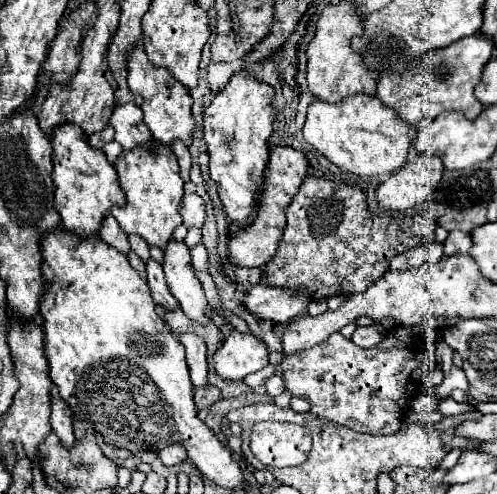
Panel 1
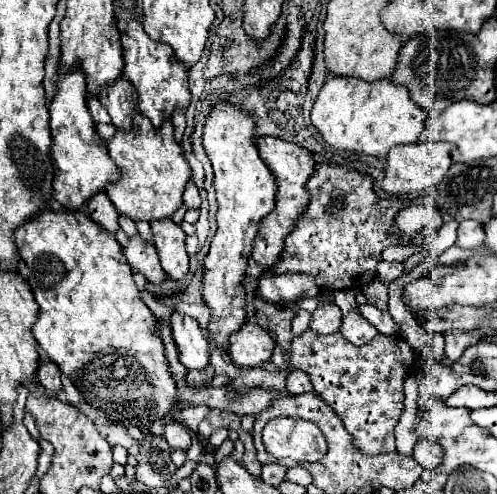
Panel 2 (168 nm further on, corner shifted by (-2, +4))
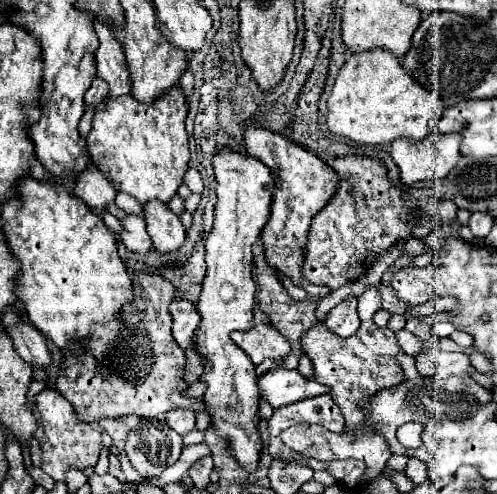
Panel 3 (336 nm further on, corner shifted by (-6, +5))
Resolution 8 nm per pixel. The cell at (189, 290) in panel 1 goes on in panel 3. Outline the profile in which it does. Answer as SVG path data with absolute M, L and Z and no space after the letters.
M150 201L146 209L146 231L154 243L154 249L162 255L178 251L186 243L186 231L180 219L160 201Z

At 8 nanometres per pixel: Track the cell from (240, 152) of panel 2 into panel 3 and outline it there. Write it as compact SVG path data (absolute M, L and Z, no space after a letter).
M222 147L212 159L216 177L216 219L206 241L206 277L198 301L202 317L196 329L196 349L210 365L204 365L202 381L208 385L204 399L216 431L230 441L236 461L252 471L260 455L258 437L258 385L250 357L232 343L232 331L248 331L254 327L254 281L252 281L252 247L270 217L274 173L256 157L242 155L230 147Z

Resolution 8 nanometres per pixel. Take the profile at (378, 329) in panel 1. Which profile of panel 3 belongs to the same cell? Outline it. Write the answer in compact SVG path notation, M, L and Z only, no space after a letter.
M346 297L340 305L336 305L328 317L324 319L326 327L334 333L338 333L340 337L350 337L356 333L356 329L360 327L360 317L356 311L358 299L356 297Z

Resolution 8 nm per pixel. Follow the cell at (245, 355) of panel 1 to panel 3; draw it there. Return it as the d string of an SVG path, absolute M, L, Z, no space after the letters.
M262 323L250 331L236 331L232 333L232 341L250 355L254 365L268 357L278 359L290 353L288 339L284 339L282 333L278 333L278 329L274 329L270 323Z

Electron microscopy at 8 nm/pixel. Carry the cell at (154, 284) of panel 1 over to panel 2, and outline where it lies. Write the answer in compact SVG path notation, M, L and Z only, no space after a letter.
M138 234L128 238L128 244L124 246L124 256L132 268L138 268L146 276L146 280L154 284L160 284L164 280L166 274L160 268L156 248L150 242L142 240Z

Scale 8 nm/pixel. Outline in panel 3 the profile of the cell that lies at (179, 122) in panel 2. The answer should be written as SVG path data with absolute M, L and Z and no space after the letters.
M186 69L184 75L180 77L180 89L184 91L186 99L190 99L190 95L194 93L194 77L192 77L192 71L190 69Z

